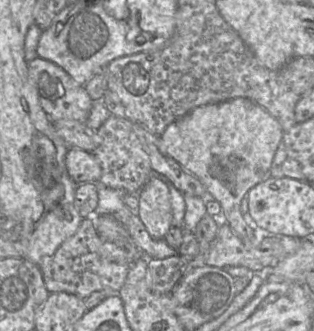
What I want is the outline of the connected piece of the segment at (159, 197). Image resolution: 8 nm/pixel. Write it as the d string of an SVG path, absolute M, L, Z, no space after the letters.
M151 175L139 190L137 215L154 239L163 239L172 227L170 191L158 175Z

